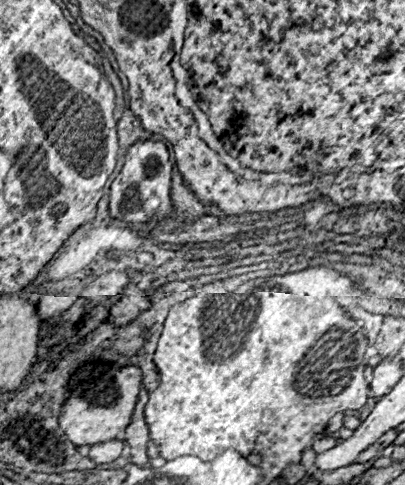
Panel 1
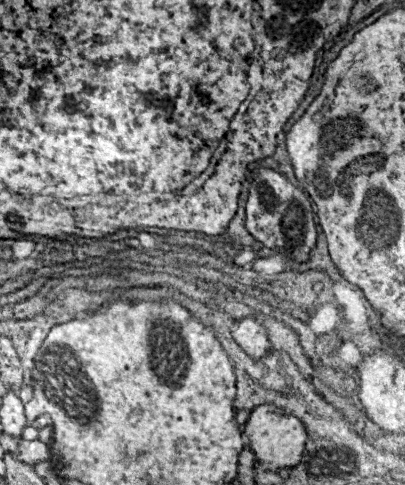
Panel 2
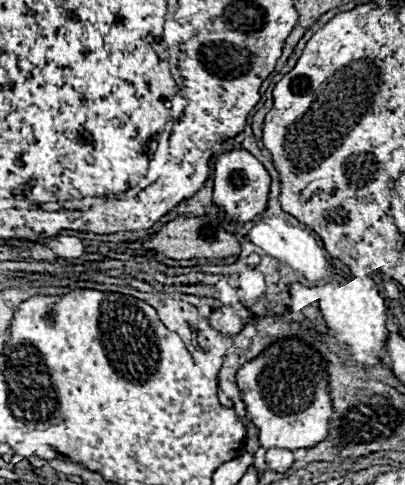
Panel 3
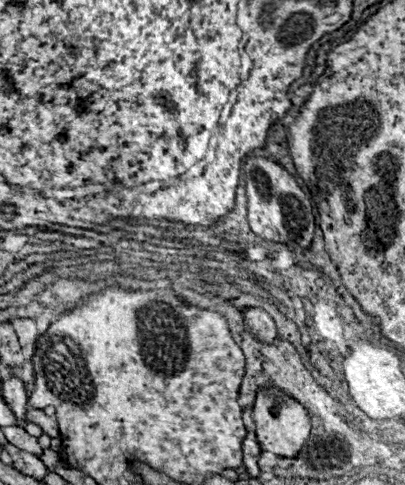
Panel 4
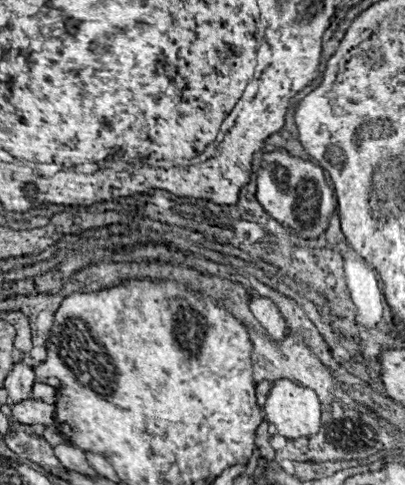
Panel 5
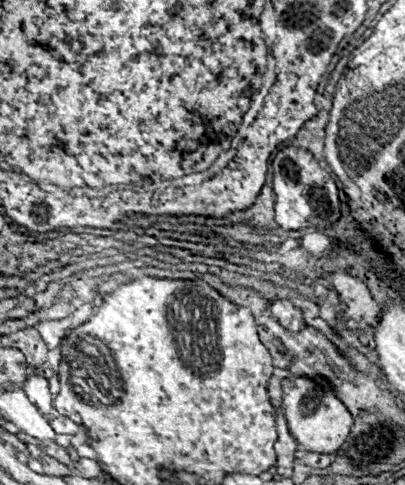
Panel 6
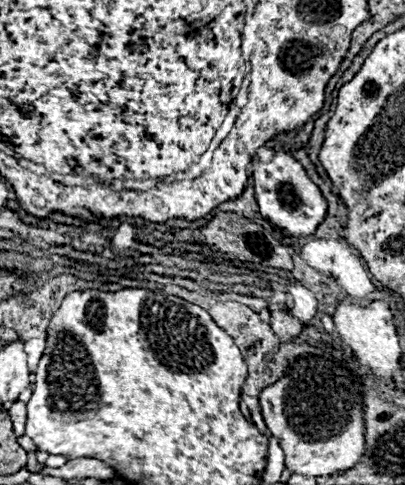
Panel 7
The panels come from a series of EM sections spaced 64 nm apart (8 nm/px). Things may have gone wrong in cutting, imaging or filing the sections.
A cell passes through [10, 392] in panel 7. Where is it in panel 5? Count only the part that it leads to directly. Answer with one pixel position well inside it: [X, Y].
[21, 380]

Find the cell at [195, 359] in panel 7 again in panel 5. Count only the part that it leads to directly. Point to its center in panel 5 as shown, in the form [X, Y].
[161, 378]

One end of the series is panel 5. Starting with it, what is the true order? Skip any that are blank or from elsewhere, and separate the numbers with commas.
5, 2, 4, 6, 1, 3, 7

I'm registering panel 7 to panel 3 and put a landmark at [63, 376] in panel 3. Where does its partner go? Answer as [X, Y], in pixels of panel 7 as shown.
[107, 374]

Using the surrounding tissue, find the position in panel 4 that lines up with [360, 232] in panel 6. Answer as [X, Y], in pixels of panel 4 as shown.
[331, 247]

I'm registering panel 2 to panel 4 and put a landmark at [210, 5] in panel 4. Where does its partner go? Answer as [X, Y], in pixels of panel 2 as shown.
[216, 14]

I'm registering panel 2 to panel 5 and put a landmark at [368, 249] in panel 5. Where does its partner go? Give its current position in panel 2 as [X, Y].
[353, 280]

